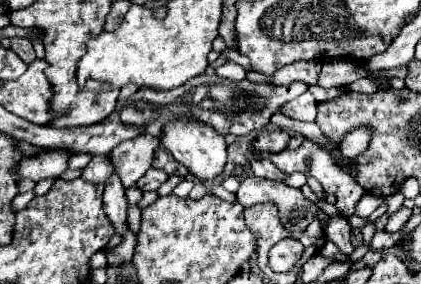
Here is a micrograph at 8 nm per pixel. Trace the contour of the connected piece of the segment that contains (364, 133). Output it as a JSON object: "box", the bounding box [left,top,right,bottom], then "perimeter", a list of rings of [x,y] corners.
{"box":[342,127,370,157],"perimeter":[[[358,127],[358,129],[350,131],[346,135],[346,139],[342,141],[342,155],[346,155],[346,157],[360,155],[362,151],[366,151],[368,141],[370,141],[370,129]]]}

